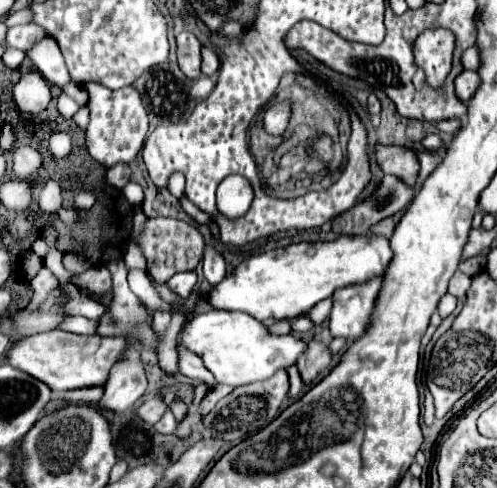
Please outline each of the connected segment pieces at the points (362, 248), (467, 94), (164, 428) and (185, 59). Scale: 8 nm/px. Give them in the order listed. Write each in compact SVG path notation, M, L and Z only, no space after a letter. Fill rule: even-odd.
M338 237L332 243L292 243L282 249L246 257L232 275L226 275L214 285L204 299L214 309L244 311L262 323L294 319L340 287L364 283L374 275L384 275L390 259L392 249L384 237Z
M464 69L464 71L456 77L456 81L454 81L458 99L460 99L462 103L468 103L470 97L474 95L474 91L476 91L478 85L480 85L478 73L476 73L476 71L466 71L466 69Z
M166 411L164 417L162 417L154 427L156 427L156 431L160 431L160 433L174 433L174 429L176 429L176 419L174 419L172 411Z
M180 33L176 37L176 45L178 45L178 65L180 65L180 69L190 79L196 79L202 73L202 43L194 39L194 33Z

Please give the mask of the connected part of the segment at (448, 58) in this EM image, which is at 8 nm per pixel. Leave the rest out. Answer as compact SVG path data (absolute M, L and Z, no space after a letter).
M428 29L416 39L413 47L415 63L424 69L426 81L438 89L452 67L454 35L446 29Z

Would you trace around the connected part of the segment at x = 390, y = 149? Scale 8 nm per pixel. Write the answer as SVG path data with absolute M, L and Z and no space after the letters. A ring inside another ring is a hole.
M376 145L376 163L384 173L396 175L408 185L416 181L420 169L416 153L400 145Z

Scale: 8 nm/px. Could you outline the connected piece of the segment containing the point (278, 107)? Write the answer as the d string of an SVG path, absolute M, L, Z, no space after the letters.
M288 102L275 103L265 110L263 118L264 128L272 136L283 136L291 116Z

